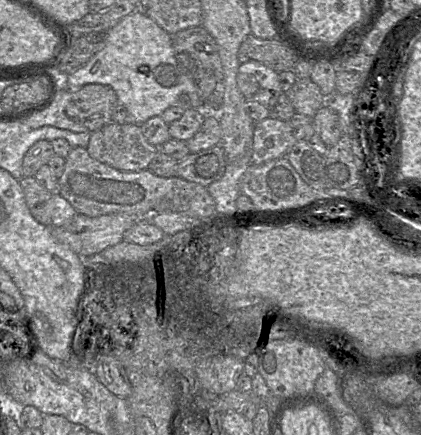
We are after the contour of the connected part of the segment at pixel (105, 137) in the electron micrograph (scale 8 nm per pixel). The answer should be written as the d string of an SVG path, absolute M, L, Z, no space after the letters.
M109 122L90 133L87 151L92 158L102 163L132 172L148 169L159 147L147 141L140 125Z

